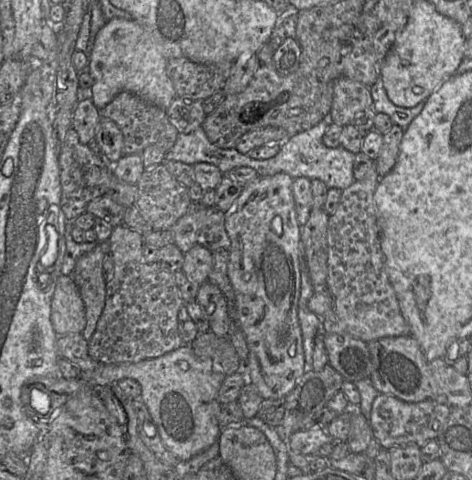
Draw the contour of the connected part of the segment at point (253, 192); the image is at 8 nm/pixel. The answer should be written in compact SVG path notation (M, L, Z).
M284 172L258 176L243 187L225 220L231 241L228 277L248 346L243 371L263 399L286 397L306 371L298 318L303 250L293 181Z

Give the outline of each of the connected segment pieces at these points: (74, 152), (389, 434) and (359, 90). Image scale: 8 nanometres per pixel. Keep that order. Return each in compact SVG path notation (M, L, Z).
M74 128L66 134L63 146L59 152L61 208L67 221L86 212L87 205L94 199L105 195L112 176L112 166L105 159L96 156L88 145L80 142Z
M380 393L372 404L370 425L373 437L382 448L390 449L397 446L416 444L420 448L430 440L436 440L449 418L451 407L446 403L438 403L433 399L421 402L405 402L399 398Z
M347 77L335 80L330 122L339 126L354 124L355 118L370 107L373 107L373 99L368 86Z

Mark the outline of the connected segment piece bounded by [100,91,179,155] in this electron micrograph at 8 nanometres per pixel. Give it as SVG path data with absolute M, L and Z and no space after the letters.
M127 91L118 93L100 112L102 117L115 122L122 131L123 155L141 153L151 145L161 147L168 152L174 146L179 134L176 127L170 123L165 110Z

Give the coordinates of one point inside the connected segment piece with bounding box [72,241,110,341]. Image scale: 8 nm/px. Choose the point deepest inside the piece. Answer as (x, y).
(88, 274)

